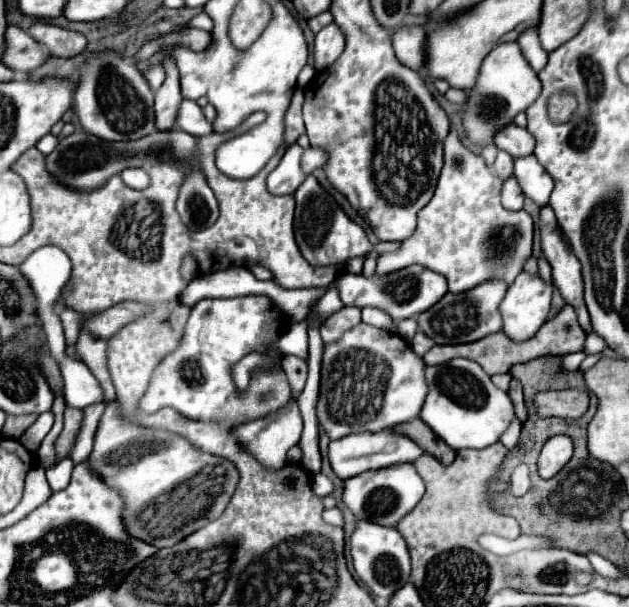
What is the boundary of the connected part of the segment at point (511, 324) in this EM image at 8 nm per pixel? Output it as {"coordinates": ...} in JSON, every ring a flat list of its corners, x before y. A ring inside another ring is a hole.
{"coordinates":[[522,272,500,302,502,332,514,342,530,340,548,318,550,298,552,286,544,284,542,278]]}

